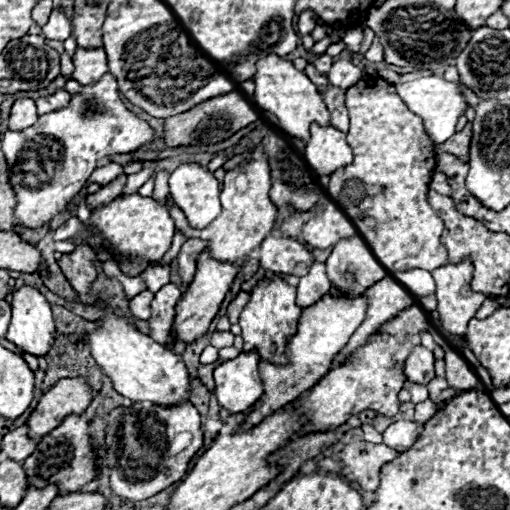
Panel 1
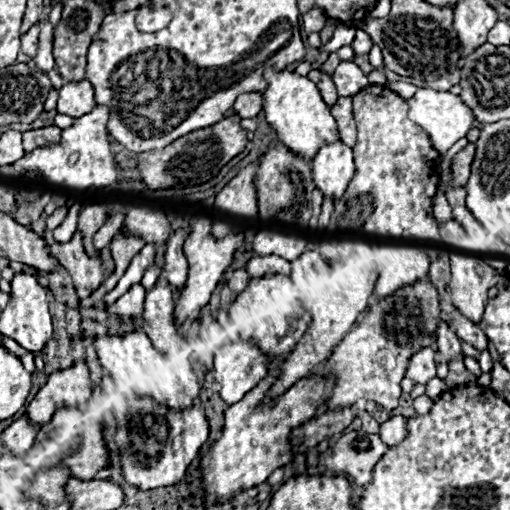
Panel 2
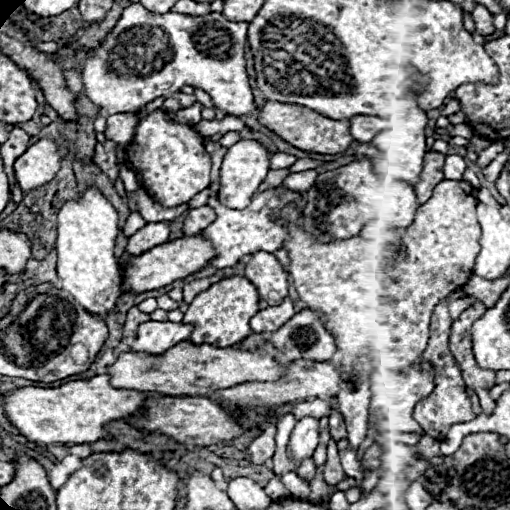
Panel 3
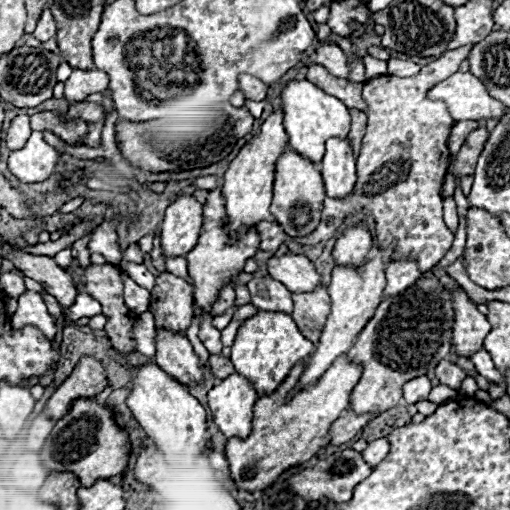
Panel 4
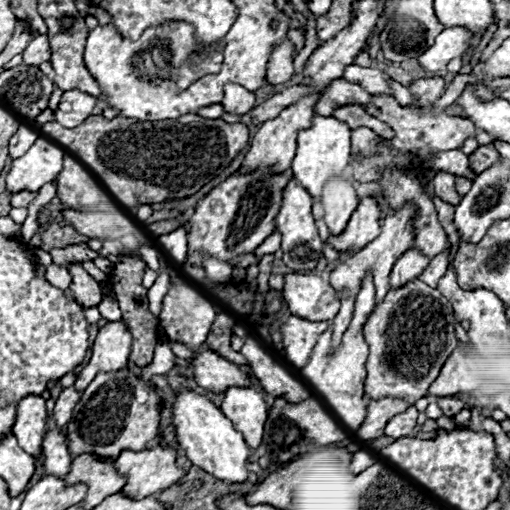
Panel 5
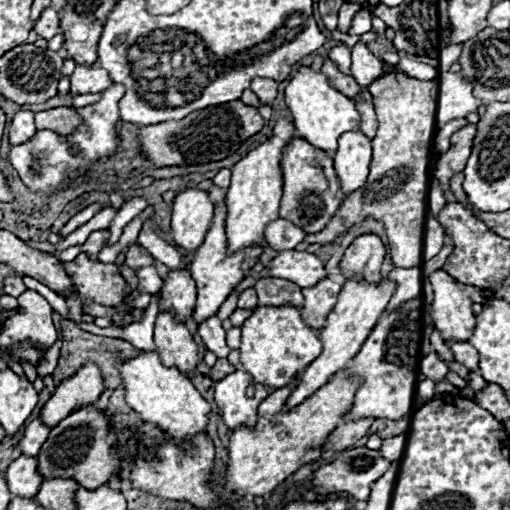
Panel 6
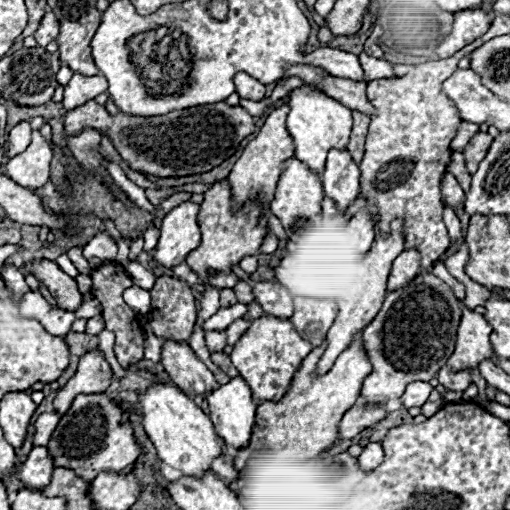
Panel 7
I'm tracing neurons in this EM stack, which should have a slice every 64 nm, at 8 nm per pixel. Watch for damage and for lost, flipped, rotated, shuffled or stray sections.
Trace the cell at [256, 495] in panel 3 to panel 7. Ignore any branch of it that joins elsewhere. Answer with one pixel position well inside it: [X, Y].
[373, 455]

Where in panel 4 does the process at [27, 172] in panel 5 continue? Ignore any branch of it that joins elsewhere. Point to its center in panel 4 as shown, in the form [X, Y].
[34, 163]

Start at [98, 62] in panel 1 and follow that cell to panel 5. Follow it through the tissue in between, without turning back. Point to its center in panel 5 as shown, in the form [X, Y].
[77, 106]

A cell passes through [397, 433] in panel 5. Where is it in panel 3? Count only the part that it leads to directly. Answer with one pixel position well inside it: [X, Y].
[304, 438]

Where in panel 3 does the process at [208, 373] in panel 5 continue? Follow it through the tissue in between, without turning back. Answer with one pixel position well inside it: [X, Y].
[142, 241]

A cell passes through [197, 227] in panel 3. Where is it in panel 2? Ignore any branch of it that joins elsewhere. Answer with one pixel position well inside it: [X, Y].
[175, 267]

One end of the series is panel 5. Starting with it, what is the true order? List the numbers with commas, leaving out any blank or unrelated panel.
5, 7, 4, 6, 2, 1, 3

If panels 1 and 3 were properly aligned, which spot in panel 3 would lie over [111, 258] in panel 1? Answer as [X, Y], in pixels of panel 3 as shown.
[136, 171]

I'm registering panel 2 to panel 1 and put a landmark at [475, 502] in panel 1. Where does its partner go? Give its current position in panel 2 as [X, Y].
[476, 498]

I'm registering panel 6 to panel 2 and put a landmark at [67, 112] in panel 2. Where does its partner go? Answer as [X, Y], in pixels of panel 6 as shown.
[80, 89]

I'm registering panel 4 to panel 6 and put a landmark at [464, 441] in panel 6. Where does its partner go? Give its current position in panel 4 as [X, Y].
[477, 441]

